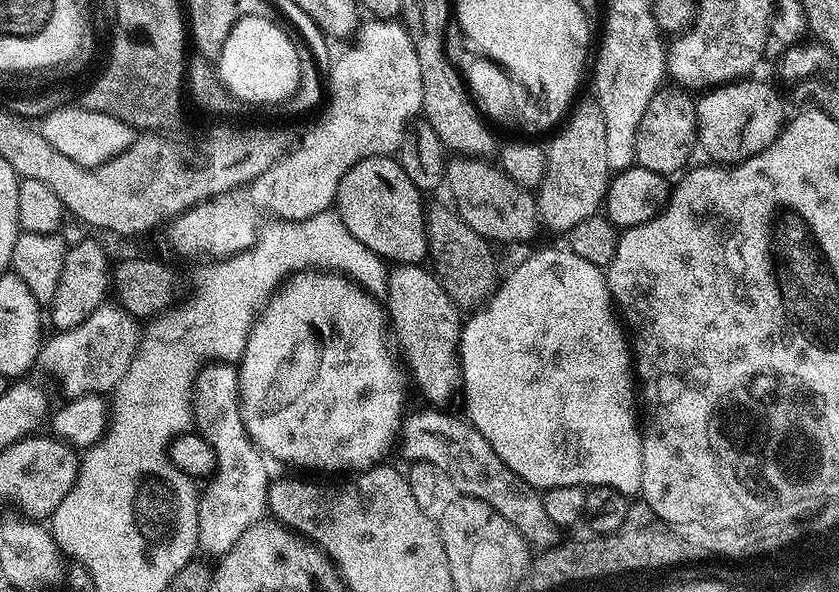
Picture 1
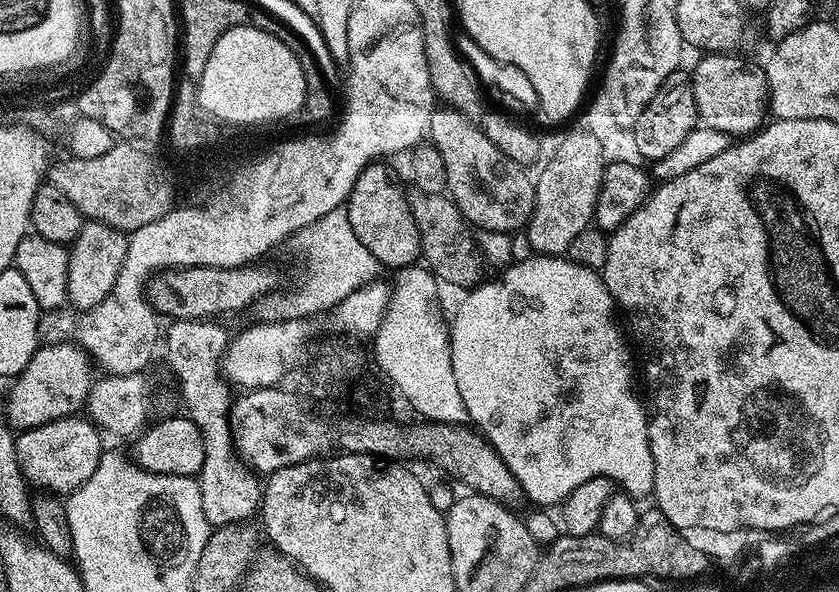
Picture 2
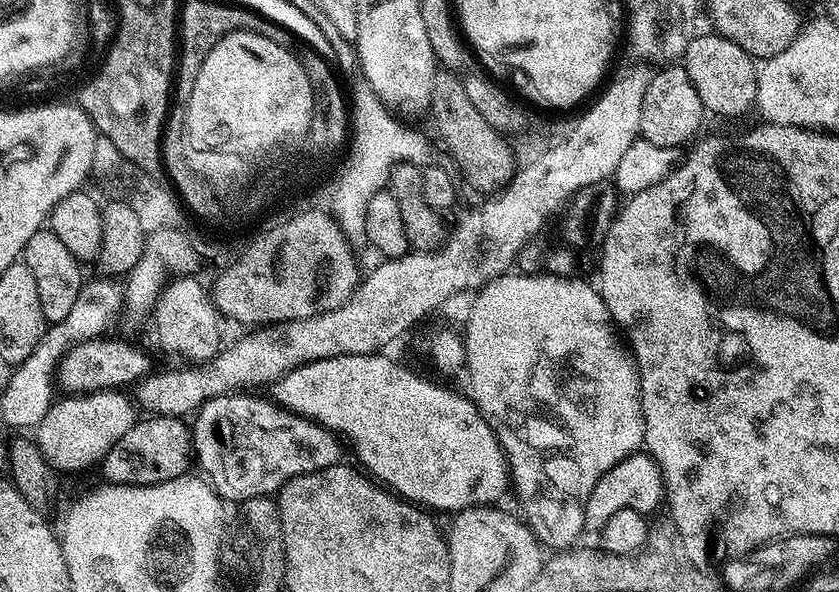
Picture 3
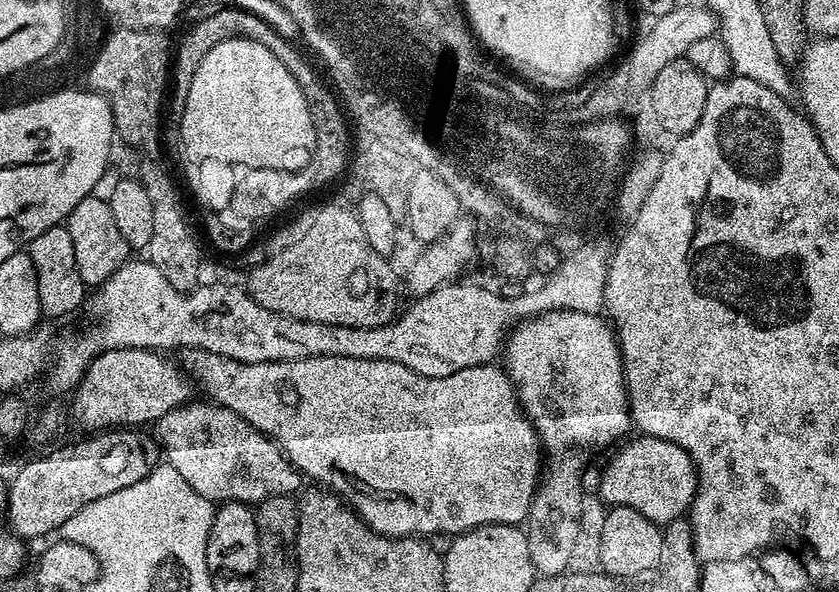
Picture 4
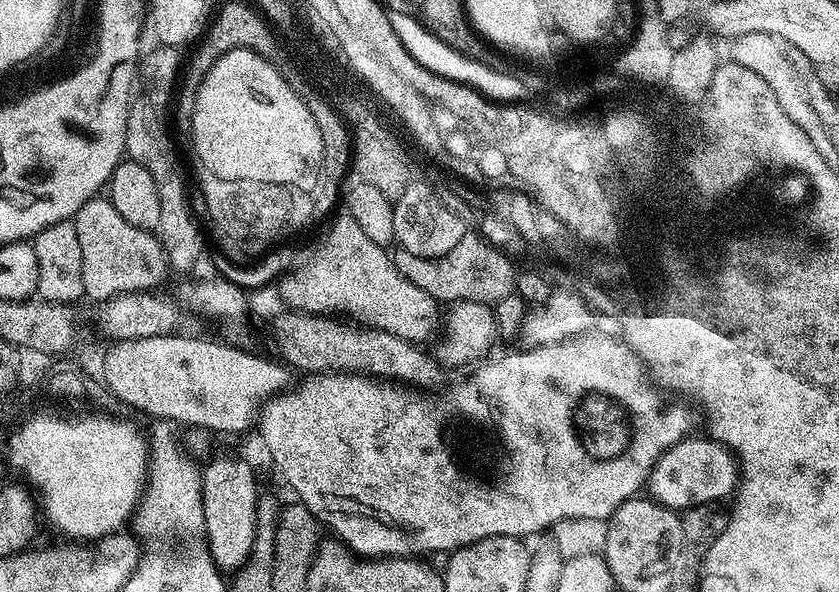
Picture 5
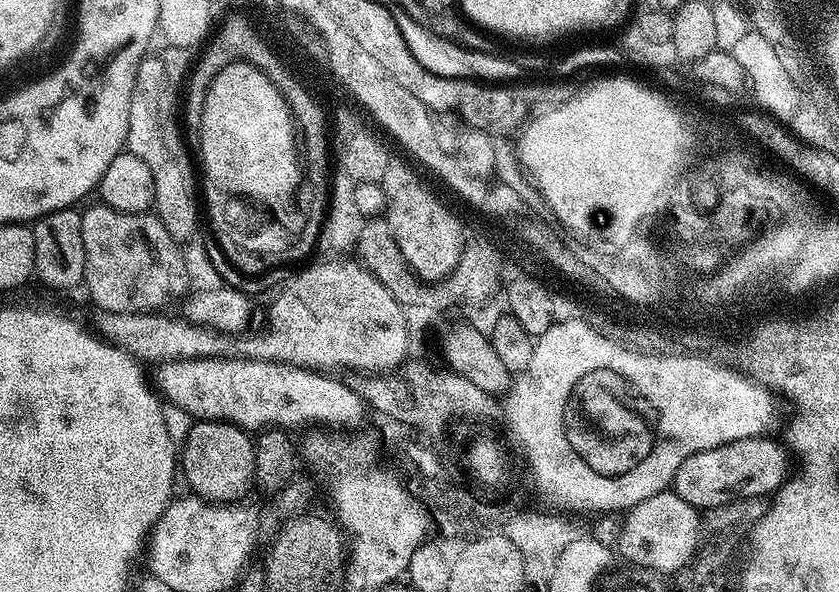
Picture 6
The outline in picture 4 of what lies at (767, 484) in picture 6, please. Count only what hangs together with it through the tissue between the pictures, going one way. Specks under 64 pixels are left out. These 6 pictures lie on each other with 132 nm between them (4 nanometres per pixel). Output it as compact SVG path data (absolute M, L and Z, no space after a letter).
M643 434L637 437L637 440L629 439L620 446L625 448L615 449L617 452L600 476L600 496L605 505L613 508L630 506L630 510L638 510L642 518L650 518L650 522L665 526L689 511L698 483L696 464L690 454L686 454L682 446L674 446L674 442Z

